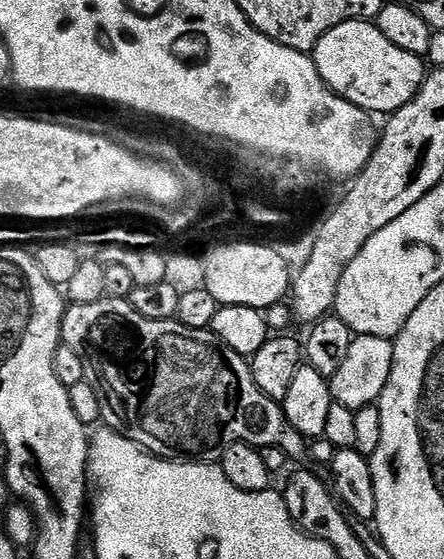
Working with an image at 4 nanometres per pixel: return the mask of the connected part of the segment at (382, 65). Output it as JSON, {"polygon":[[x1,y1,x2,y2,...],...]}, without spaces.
{"polygon":[[351,19,326,33,316,43,314,52,320,80,336,95,341,95,362,110,387,117,402,109,418,93,426,78,426,63,406,49,398,49,367,19]]}

